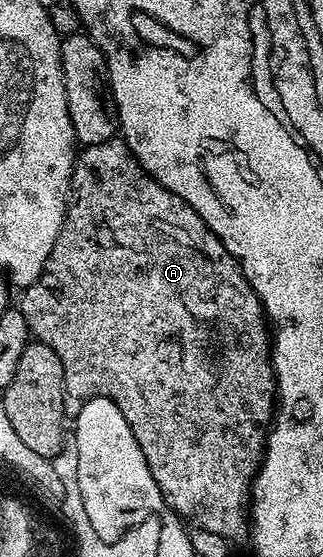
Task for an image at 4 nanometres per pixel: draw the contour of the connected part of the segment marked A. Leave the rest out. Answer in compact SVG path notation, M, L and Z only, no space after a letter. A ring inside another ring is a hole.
M115 137L101 143L100 145L92 145L91 147L82 147L77 152L74 160L74 172L70 178L70 198L66 205L66 216L64 217L64 225L60 229L60 237L56 237L56 245L52 245L52 253L48 257L48 261L44 265L44 269L40 273L40 277L30 287L25 288L21 292L22 303L20 309L24 313L24 321L28 321L30 326L30 334L37 342L46 343L56 353L56 357L60 357L60 365L64 369L64 385L66 391L66 413L67 416L73 417L80 413L80 409L90 399L96 397L104 397L111 399L118 406L120 413L130 426L134 428L134 436L140 445L140 449L146 458L146 464L150 470L150 475L156 481L156 485L162 494L162 502L173 514L187 524L193 525L202 531L214 533L221 536L226 541L238 539L242 534L247 534L248 531L248 500L252 495L252 484L254 476L258 473L258 468L264 454L266 445L266 437L268 434L267 428L274 422L276 414L276 392L278 383L274 379L274 361L272 358L272 331L268 326L268 316L265 307L258 299L257 293L252 289L252 285L246 280L246 274L239 267L237 259L231 257L224 249L224 245L219 239L206 228L206 222L200 217L200 213L196 213L196 209L192 209L192 205L188 205L179 195L172 193L168 189L164 189L164 185L156 182L144 168L138 164L136 157L126 147L125 142L121 138Z

